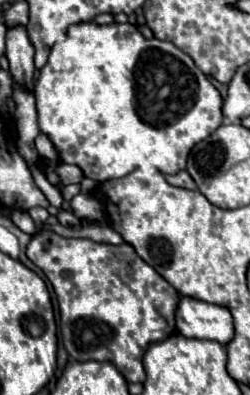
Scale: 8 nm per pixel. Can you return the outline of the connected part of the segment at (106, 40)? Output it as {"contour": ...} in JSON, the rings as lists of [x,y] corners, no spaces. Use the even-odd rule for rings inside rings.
{"contour":[[[87,21],[87,23],[73,23],[67,29],[67,39],[59,41],[53,45],[51,55],[47,65],[39,71],[39,81],[35,85],[35,97],[37,97],[37,117],[39,117],[39,129],[49,135],[49,139],[55,143],[55,147],[61,153],[61,161],[63,163],[77,163],[85,177],[101,183],[107,179],[117,179],[123,177],[127,173],[131,173],[137,163],[141,159],[151,161],[161,173],[177,173],[181,169],[185,169],[189,151],[195,143],[199,143],[201,139],[205,139],[207,135],[211,135],[211,131],[215,131],[221,123],[223,123],[223,115],[221,115],[221,95],[219,91],[211,85],[209,79],[205,79],[205,73],[199,71],[199,67],[193,63],[193,59],[183,53],[177,45],[173,45],[171,41],[159,41],[159,39],[145,39],[135,25],[131,23],[111,23],[111,25],[99,25],[95,21]]]}

